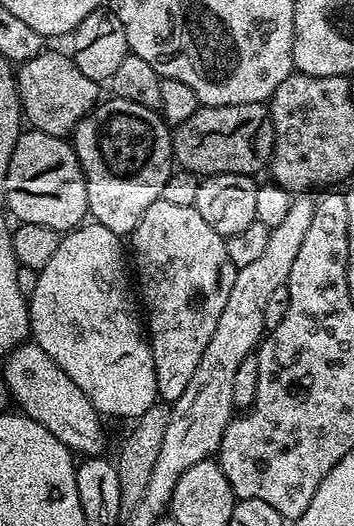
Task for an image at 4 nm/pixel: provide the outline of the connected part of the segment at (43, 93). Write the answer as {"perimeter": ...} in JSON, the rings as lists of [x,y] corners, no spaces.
{"perimeter":[[[43,50],[16,69],[17,92],[21,96],[21,111],[30,129],[68,137],[79,121],[97,107],[98,81],[87,78],[79,66],[75,66],[72,55]]]}

